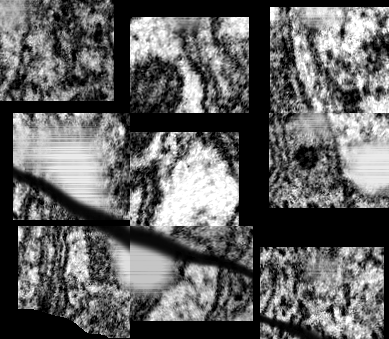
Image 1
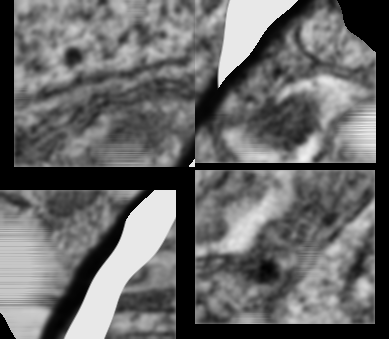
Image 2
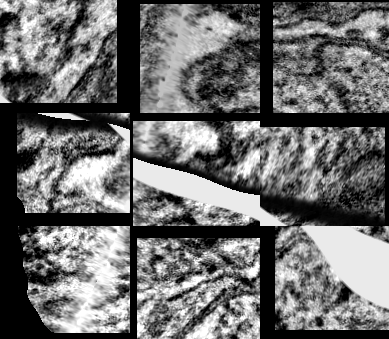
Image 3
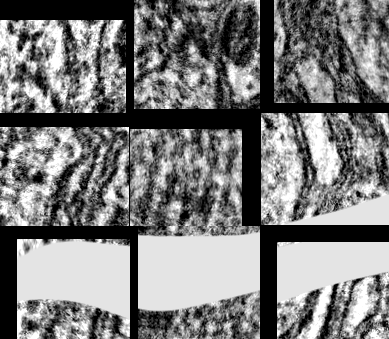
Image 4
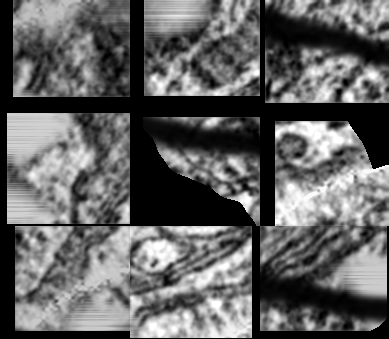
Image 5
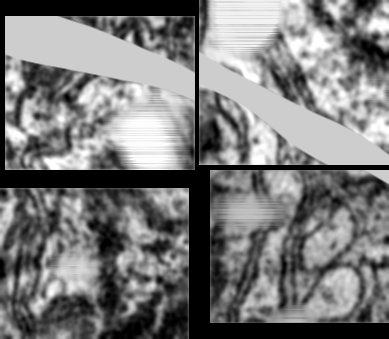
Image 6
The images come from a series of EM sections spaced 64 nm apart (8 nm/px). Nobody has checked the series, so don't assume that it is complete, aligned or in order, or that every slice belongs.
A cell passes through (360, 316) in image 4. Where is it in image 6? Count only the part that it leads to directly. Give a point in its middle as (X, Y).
(334, 236)

